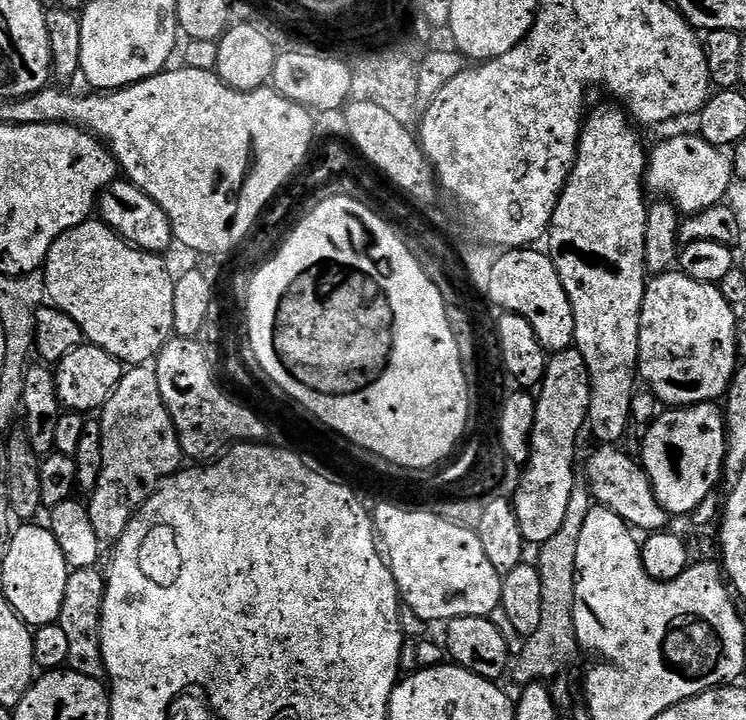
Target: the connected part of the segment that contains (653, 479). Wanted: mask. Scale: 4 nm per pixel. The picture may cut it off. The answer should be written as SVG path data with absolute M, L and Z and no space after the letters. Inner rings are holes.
M719 403L695 404L689 408L664 410L653 422L644 436L644 445L640 448L639 463L652 484L658 502L667 510L669 517L687 517L706 498L706 494L716 492L724 475L724 452L728 449L726 417Z

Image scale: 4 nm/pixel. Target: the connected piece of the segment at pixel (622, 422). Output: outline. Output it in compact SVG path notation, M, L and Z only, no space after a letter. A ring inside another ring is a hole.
M607 102L608 104L600 104L596 109L591 109L590 115L585 119L584 126L580 130L580 141L576 147L576 160L572 164L572 172L568 175L568 184L562 190L562 194L558 198L558 206L554 210L552 215L552 222L548 225L546 233L546 251L548 257L554 262L554 266L558 270L558 278L562 278L562 286L566 290L566 298L570 298L570 306L574 310L574 347L580 351L582 358L586 358L586 370L588 371L588 377L590 378L590 402L588 403L588 423L586 425L587 431L593 432L594 435L600 439L599 443L604 446L616 446L621 442L620 439L628 432L628 423L632 420L632 395L636 392L636 384L638 385L638 369L640 366L640 315L642 314L642 298L644 297L644 290L646 287L646 269L644 267L644 255L646 254L646 218L648 217L648 209L650 207L649 201L644 201L646 197L646 173L648 170L648 158L649 153L644 152L644 144L640 141L640 136L635 132L637 129L634 127L633 121L630 119L627 112L624 111L623 107L617 106L615 103Z

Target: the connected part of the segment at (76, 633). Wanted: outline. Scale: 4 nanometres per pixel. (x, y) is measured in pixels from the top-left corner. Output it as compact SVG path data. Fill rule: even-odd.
M99 567L74 568L69 571L66 582L66 598L62 598L62 614L58 623L66 633L66 647L70 649L67 667L86 678L103 681L106 673L102 658L102 606L106 598L108 582Z

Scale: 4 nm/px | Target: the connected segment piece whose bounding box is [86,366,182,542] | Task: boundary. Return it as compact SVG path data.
M132 366L125 371L124 376L118 382L118 386L114 390L114 394L106 401L102 411L98 416L100 422L100 429L102 430L102 474L96 483L96 489L87 497L86 503L90 510L90 523L93 524L95 532L101 542L115 542L122 538L122 534L126 530L126 526L132 519L135 518L136 512L141 508L148 497L159 488L160 483L165 480L167 476L172 476L174 473L181 471L182 453L180 450L180 443L178 442L178 433L174 422L170 418L170 414L166 410L166 406L162 402L162 390L158 390L158 378L156 377L156 369L152 366Z

